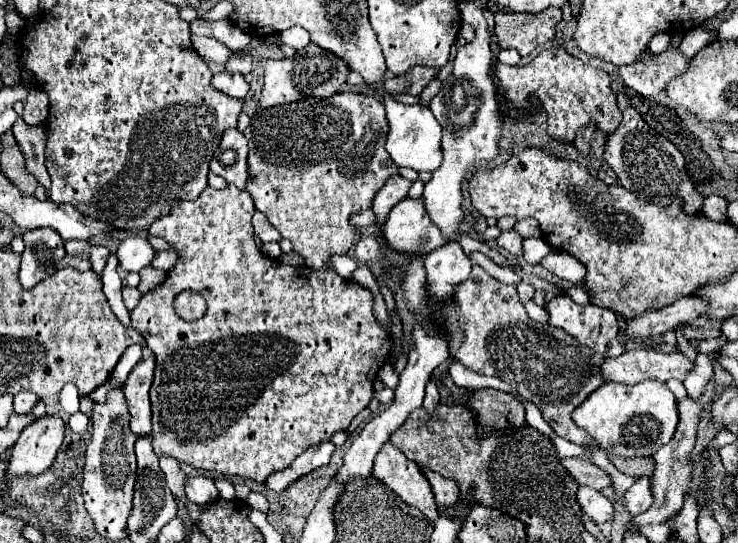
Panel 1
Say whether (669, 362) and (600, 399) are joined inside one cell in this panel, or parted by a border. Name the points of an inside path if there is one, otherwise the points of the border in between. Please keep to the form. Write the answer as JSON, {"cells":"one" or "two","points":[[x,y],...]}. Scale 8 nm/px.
{"cells":"two","points":[[608,381],[616,383],[625,383],[628,385],[635,385],[636,383],[641,383],[647,380],[658,380],[666,384]]}

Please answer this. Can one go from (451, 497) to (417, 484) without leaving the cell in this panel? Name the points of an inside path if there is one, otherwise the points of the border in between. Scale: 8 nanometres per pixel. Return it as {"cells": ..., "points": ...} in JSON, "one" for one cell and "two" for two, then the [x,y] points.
{"cells":"two","points":[[421,466],[424,475],[426,475],[434,490],[436,503],[441,511]]}

